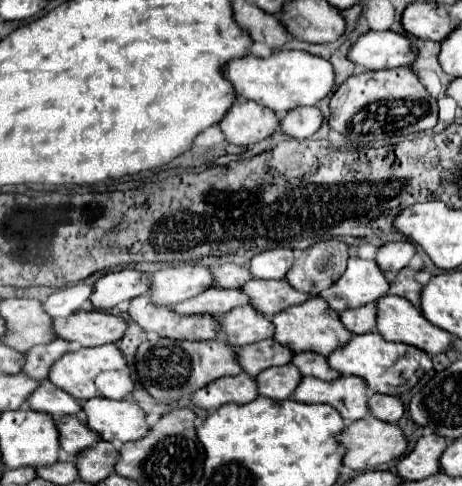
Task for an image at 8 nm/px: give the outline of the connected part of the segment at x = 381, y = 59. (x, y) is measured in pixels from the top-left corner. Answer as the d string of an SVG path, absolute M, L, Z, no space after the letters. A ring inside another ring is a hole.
M367 32L349 50L349 60L367 70L385 70L413 64L417 48L413 40L397 32Z

